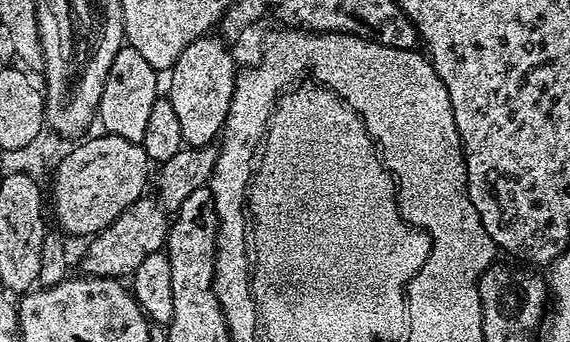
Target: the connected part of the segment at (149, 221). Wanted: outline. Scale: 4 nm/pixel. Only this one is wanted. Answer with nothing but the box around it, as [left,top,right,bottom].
[83,195,170,279]

